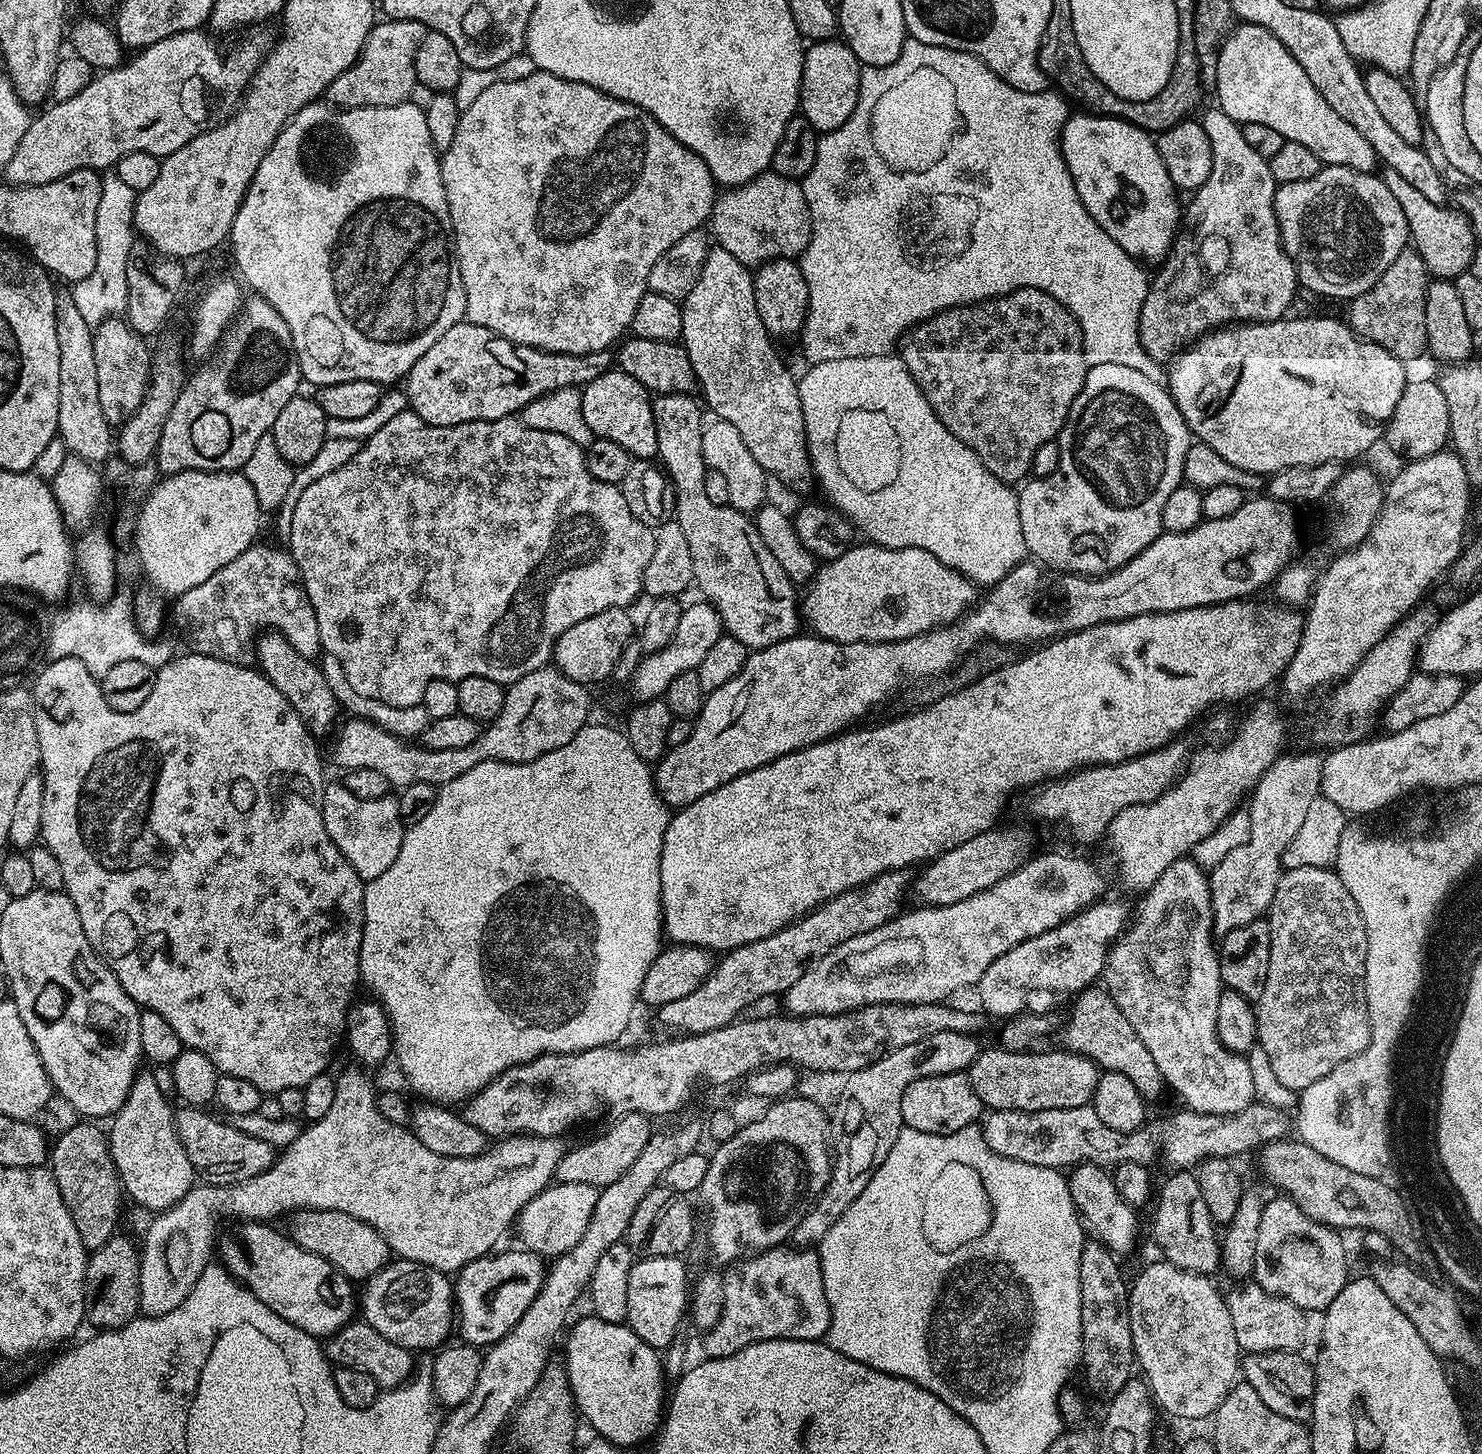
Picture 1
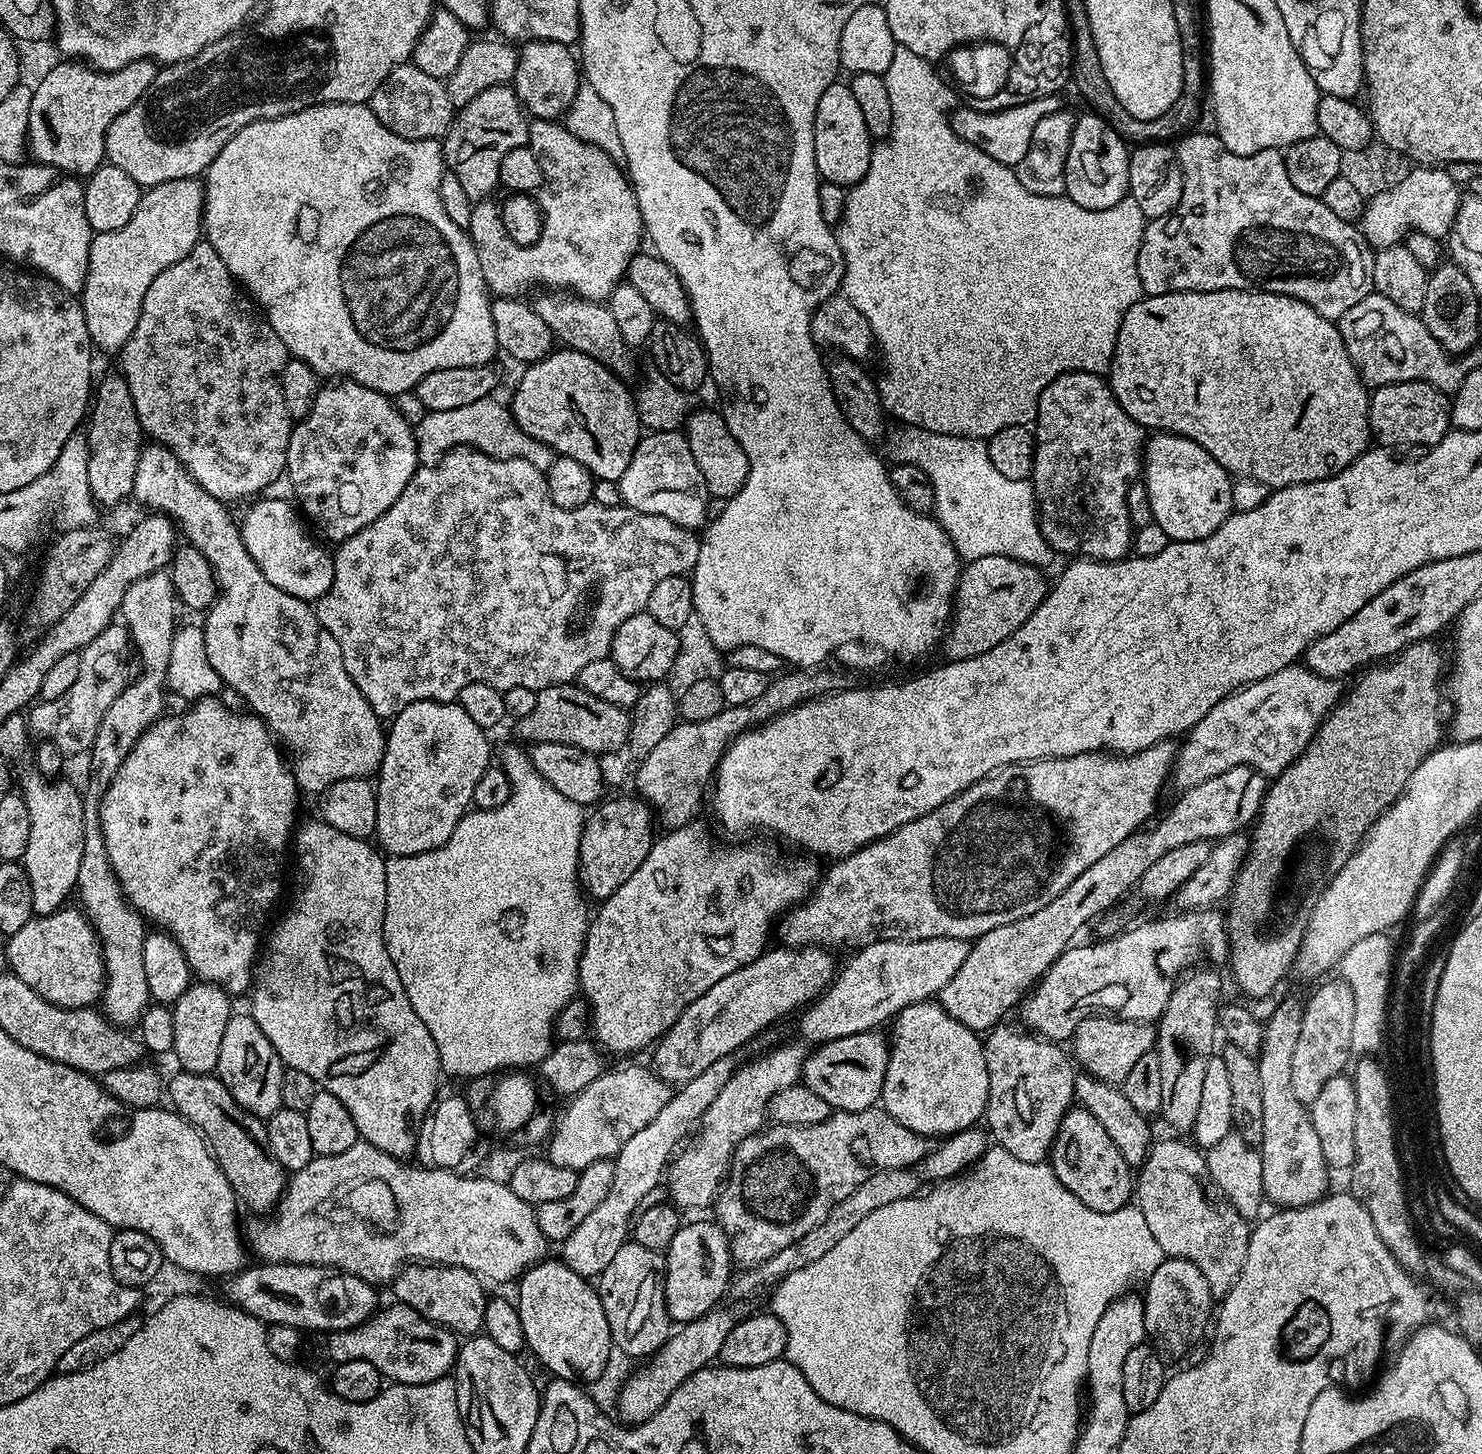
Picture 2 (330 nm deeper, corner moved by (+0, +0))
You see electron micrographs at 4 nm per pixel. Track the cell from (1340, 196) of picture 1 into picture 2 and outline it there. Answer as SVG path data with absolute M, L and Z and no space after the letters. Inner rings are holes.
M1416 166L1389 189L1371 197L1364 205L1358 227L1365 244L1379 250L1401 243L1411 232L1447 237L1462 199L1461 185L1440 166Z

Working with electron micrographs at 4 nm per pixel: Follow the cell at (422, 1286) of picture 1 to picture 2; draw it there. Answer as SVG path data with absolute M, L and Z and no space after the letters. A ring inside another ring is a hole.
M257 1263L257 1268L245 1267L227 1281L223 1295L227 1303L240 1308L246 1314L264 1321L265 1325L289 1324L292 1328L321 1332L327 1334L346 1330L366 1322L377 1311L377 1289L367 1284L362 1278L358 1278L349 1272L341 1272L339 1268L323 1268L317 1264L269 1264Z

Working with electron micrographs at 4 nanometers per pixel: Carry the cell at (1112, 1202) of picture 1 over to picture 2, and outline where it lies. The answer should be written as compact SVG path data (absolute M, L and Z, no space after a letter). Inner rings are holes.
M1004 1027L991 1029L983 1041L990 1078L986 1128L991 1139L1014 1158L1043 1164L1049 1159L1062 1118L1073 1107L1078 1072L1059 1043Z

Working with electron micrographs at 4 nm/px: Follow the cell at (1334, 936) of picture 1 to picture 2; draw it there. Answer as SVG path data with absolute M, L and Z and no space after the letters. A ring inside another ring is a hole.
M1343 978L1332 979L1325 979L1319 985L1321 988L1309 998L1308 1004L1303 1005L1302 1030L1298 1034L1298 1046L1294 1046L1294 1094L1298 1094L1300 1101L1309 1106L1318 1094L1322 1094L1322 1086L1326 1086L1330 1078L1345 1071L1352 1052L1350 1033L1354 1030L1354 994Z

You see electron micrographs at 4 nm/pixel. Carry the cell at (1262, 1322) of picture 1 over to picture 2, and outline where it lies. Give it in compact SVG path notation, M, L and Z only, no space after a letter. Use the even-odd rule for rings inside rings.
M1157 1139L1138 1169L1134 1192L1138 1197L1138 1206L1146 1218L1146 1226L1150 1226L1150 1234L1154 1234L1158 1246L1162 1246L1165 1257L1186 1259L1198 1266L1209 1283L1213 1297L1223 1298L1234 1286L1246 1262L1250 1224L1238 1210L1232 1208L1231 1204L1227 1202L1215 1204L1204 1193L1204 1188L1200 1185L1200 1176L1202 1178L1208 1176L1205 1153L1195 1143L1187 1143L1183 1144L1180 1140Z

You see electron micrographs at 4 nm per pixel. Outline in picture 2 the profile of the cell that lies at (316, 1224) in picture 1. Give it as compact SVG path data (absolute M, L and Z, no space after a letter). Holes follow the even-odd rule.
M176 1070L172 1076L172 1081L170 1079L167 1081L166 1096L167 1099L168 1096L172 1099L171 1107L199 1130L212 1156L218 1162L222 1174L226 1174L230 1186L236 1191L237 1201L243 1207L245 1204L246 1207L254 1211L252 1212L254 1214L271 1213L284 1194L286 1173L283 1166L274 1158L274 1154L270 1154L266 1130L264 1129L265 1121L261 1117L250 1114L242 1106L238 1106L238 1102L234 1102L234 1098L230 1094L230 1090L226 1090L220 1077L215 1074L198 1074L197 1072Z

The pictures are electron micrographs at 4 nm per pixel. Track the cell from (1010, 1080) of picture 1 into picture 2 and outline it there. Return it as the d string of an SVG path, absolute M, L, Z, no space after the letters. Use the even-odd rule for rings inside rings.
M1097 1014L1087 1018L1076 1027L1070 1037L1071 1055L1075 1063L1087 1075L1107 1084L1123 1085L1126 1074L1142 1058L1142 1054L1156 1047L1156 1028L1151 1023L1127 1018L1117 1018L1112 1014Z

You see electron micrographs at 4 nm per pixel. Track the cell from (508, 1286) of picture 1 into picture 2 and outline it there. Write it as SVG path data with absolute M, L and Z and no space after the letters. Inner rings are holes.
M392 1302L389 1308L383 1308L358 1326L327 1333L324 1352L333 1365L365 1360L393 1384L429 1384L455 1369L457 1333L422 1318L418 1310L405 1304Z

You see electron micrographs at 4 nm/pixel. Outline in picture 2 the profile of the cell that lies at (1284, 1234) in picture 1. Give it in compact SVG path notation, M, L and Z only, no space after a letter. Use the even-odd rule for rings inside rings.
M1282 1001L1273 1010L1272 1017L1263 1021L1264 1041L1258 1057L1262 1074L1262 1142L1258 1146L1262 1158L1262 1182L1265 1197L1280 1208L1301 1208L1323 1200L1330 1192L1330 1169L1322 1154L1322 1145L1318 1143L1309 1105L1294 1094L1292 1063L1303 1017L1300 1002Z

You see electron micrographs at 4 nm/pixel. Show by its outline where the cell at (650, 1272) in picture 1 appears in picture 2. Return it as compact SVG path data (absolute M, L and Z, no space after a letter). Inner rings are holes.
M696 1220L693 1224L681 1223L674 1242L662 1256L662 1283L664 1301L669 1321L683 1326L711 1312L730 1288L734 1276L734 1261L728 1249L728 1238L719 1224L708 1220Z

